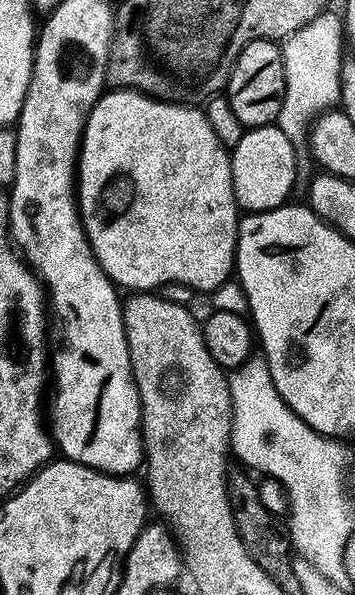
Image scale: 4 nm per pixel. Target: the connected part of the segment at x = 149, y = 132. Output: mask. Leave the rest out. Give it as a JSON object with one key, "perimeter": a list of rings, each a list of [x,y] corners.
{"perimeter":[[[113,88],[108,92],[102,93],[101,98],[93,105],[93,109],[89,112],[89,119],[85,121],[85,132],[81,135],[81,145],[79,147],[79,213],[81,215],[81,224],[85,227],[85,239],[89,241],[89,246],[93,250],[93,255],[96,256],[98,264],[103,268],[103,272],[113,285],[125,292],[153,292],[162,284],[180,284],[182,287],[188,288],[194,292],[200,290],[208,290],[214,292],[225,282],[230,281],[231,275],[235,270],[235,255],[237,253],[237,243],[239,241],[239,207],[237,197],[233,191],[233,164],[231,154],[225,146],[223,146],[215,132],[212,130],[211,124],[208,122],[206,115],[199,109],[192,110],[192,105],[178,104],[173,100],[162,100],[154,98],[148,94],[141,93],[140,90],[131,90],[128,88]]]}

